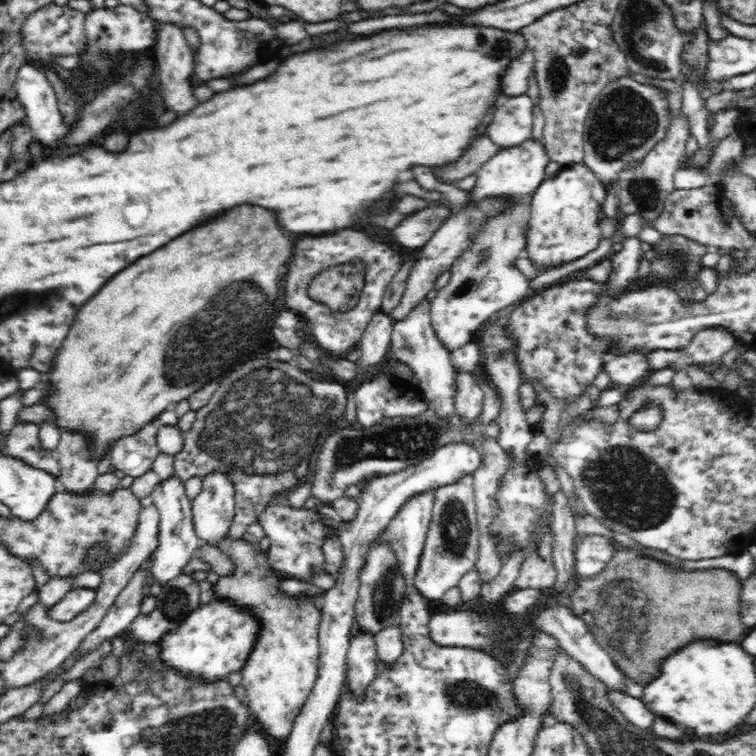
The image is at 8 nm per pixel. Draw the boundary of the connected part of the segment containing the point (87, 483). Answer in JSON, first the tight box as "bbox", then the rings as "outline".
{"bbox":[54,431,98,494],"outline":[[[66,431],[60,435],[54,455],[59,464],[58,476],[61,478],[62,488],[77,494],[95,490],[94,480],[98,471],[97,461],[93,458],[93,446],[90,446],[91,438]]]}

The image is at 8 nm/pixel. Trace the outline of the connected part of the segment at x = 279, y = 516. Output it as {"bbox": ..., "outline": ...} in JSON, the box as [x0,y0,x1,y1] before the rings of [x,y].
{"bbox":[259,490,328,581],"outline":[[[290,490],[278,494],[259,517],[259,523],[262,525],[266,537],[270,539],[270,548],[269,552],[267,552],[270,558],[269,563],[274,571],[285,572],[300,581],[312,580],[316,575],[326,574],[324,570],[325,557],[322,550],[322,546],[326,538],[328,538],[326,537],[326,529],[324,529],[324,524],[322,524],[320,512],[306,510],[304,506],[300,509],[294,509],[294,507],[290,507],[289,498]]]}

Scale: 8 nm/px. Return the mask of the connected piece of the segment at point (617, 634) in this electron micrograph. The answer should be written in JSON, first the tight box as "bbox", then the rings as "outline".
{"bbox":[571,546,748,687],"outline":[[[619,546],[613,559],[603,564],[602,570],[592,578],[582,578],[571,595],[571,608],[586,623],[613,663],[642,687],[658,676],[658,664],[662,660],[694,640],[735,643],[748,632],[741,619],[742,582],[734,573],[720,568],[678,572],[658,560],[642,558],[638,552]]]}

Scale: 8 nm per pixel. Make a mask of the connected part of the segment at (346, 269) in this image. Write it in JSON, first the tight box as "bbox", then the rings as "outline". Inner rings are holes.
{"bbox":[309,261,364,313],"outline":[[[350,261],[320,271],[309,282],[309,297],[338,313],[353,310],[362,294],[364,270],[362,261]]]}

